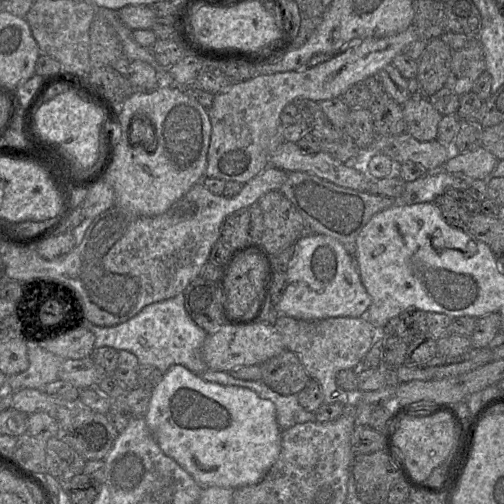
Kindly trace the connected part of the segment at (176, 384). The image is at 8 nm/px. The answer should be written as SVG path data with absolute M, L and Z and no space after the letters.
M172 365L151 391L144 420L162 452L175 460L201 487L237 488L260 482L281 451L281 429L273 402L240 386L205 381L182 365Z

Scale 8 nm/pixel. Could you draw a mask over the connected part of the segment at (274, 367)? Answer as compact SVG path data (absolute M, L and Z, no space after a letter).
M289 350L265 361L260 368L261 381L280 395L297 395L310 381L297 355Z

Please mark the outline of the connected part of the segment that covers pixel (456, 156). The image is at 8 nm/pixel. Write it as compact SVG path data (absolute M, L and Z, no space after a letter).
M483 146L474 151L452 152L443 170L450 174L463 173L470 179L488 179L498 159Z

